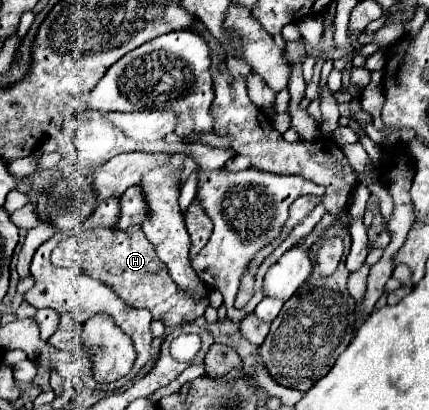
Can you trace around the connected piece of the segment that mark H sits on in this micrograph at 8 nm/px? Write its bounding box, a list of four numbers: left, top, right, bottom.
[52,226,208,326]

